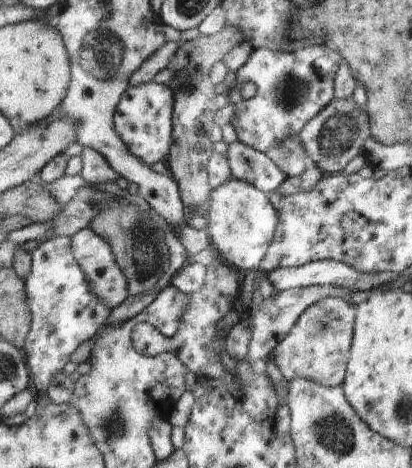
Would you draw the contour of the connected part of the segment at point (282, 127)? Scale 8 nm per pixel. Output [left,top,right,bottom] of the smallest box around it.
[229,45,340,152]

